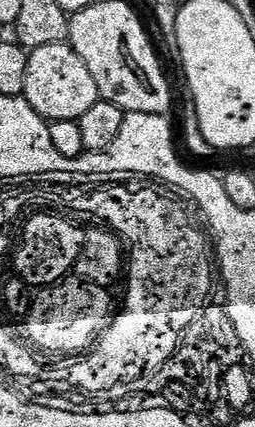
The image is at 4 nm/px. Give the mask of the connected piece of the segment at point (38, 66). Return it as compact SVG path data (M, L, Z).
M60 42L47 44L47 48L39 48L30 53L23 96L31 104L31 108L35 108L37 115L50 123L59 120L77 121L83 116L83 112L91 109L91 104L98 102L101 93L87 64L79 60L72 46Z

